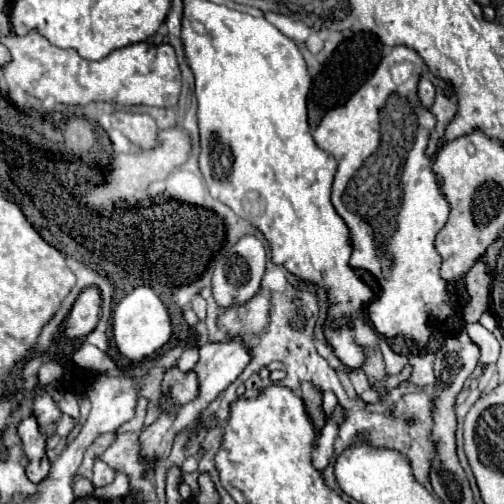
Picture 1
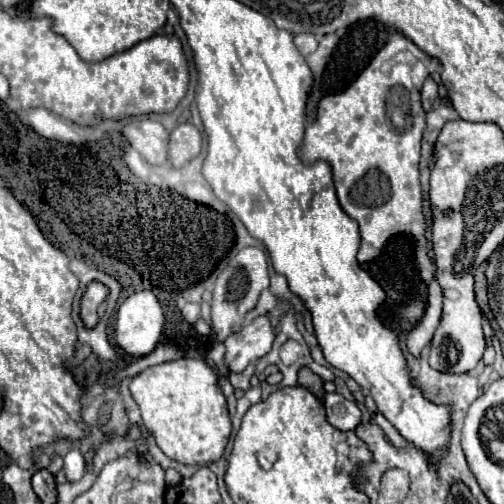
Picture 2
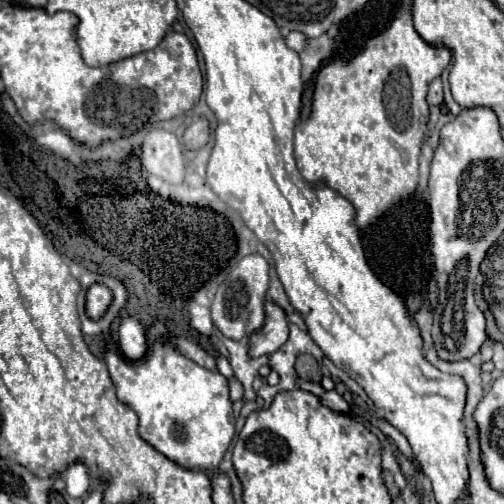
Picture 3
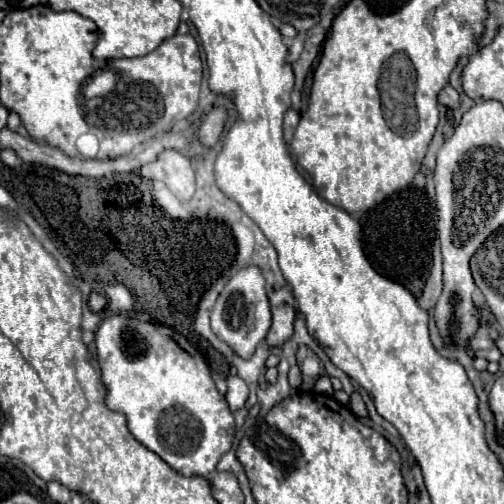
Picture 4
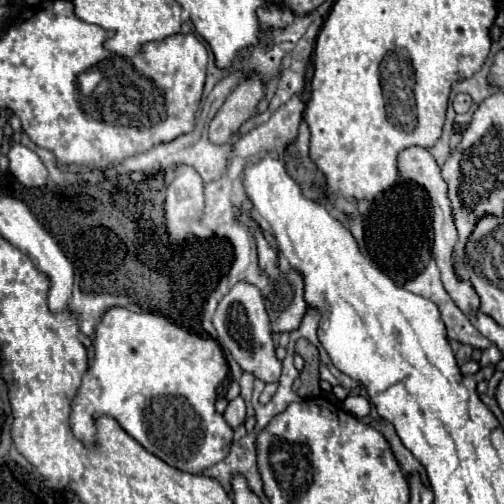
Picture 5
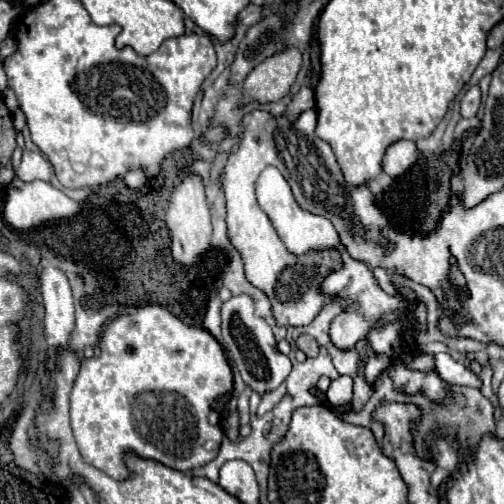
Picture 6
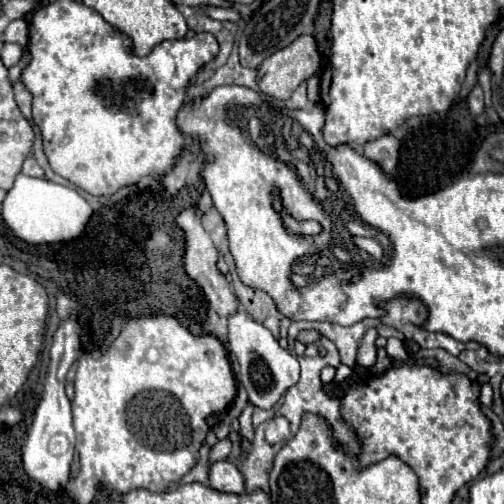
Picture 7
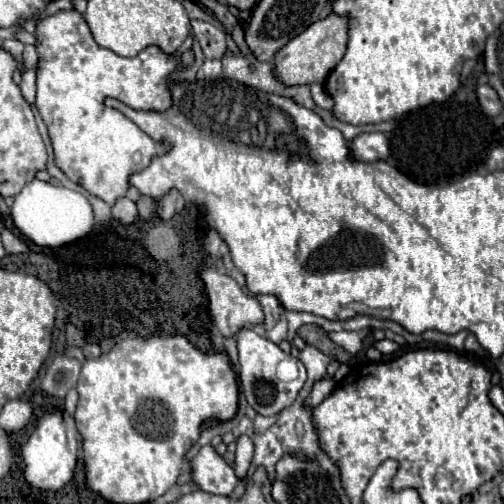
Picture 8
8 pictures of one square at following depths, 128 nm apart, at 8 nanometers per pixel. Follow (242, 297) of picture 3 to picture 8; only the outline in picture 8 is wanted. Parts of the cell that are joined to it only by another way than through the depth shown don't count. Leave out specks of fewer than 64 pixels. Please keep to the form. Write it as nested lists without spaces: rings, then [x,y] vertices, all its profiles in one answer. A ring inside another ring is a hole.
[[[242,328],[238,332],[238,352],[240,352],[240,386],[244,390],[244,396],[248,400],[248,404],[262,416],[276,416],[280,414],[284,408],[288,408],[288,404],[292,404],[298,396],[298,390],[304,386],[306,382],[306,368],[304,364],[294,357],[292,354],[282,352],[276,344],[272,344],[270,340],[266,340],[264,336],[260,336],[258,332],[254,332],[252,328]],[[281,362],[288,364],[297,363],[300,374],[292,380],[280,380],[276,376],[276,366]]]

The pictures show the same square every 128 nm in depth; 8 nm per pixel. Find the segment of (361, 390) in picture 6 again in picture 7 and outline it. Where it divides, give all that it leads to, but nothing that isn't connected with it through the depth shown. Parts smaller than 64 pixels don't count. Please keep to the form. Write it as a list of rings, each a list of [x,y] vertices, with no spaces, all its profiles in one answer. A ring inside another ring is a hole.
[[[370,328],[370,330],[364,334],[362,342],[360,342],[356,362],[358,362],[360,366],[364,366],[364,368],[372,368],[372,366],[376,364],[376,346],[374,346],[376,336],[378,336],[376,328]]]

